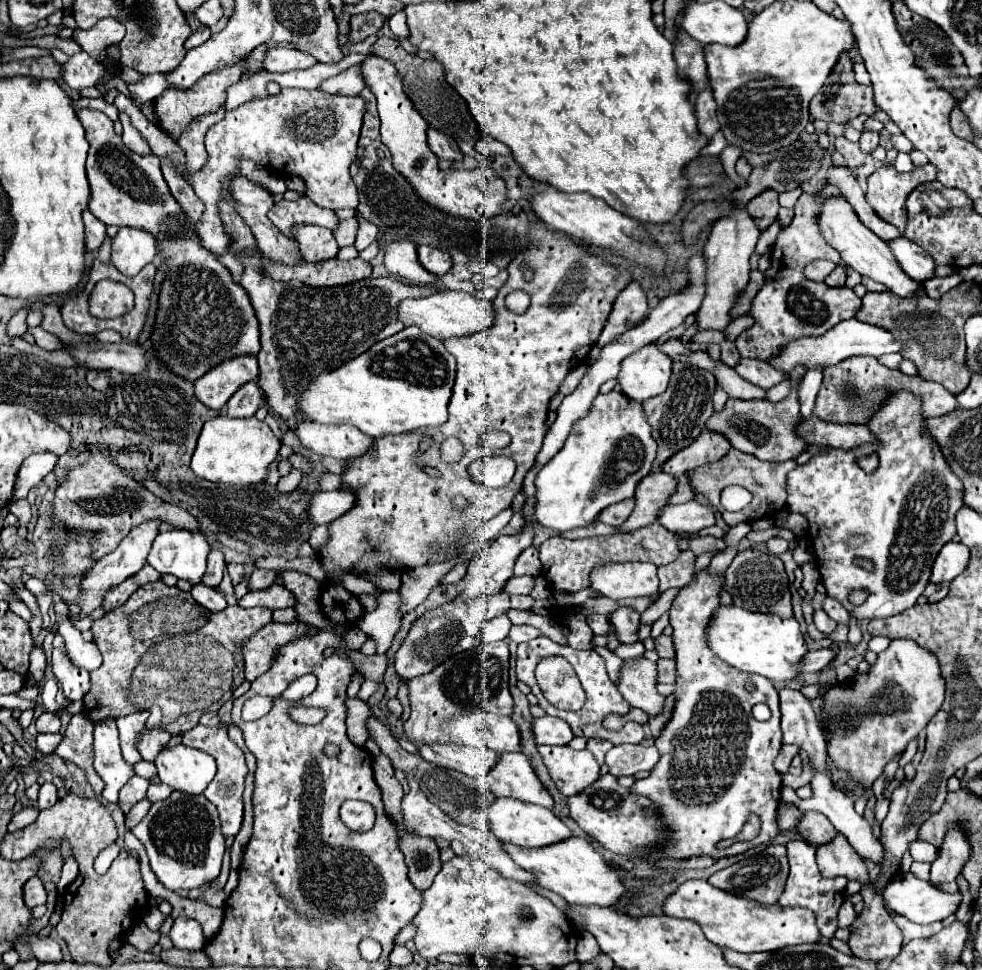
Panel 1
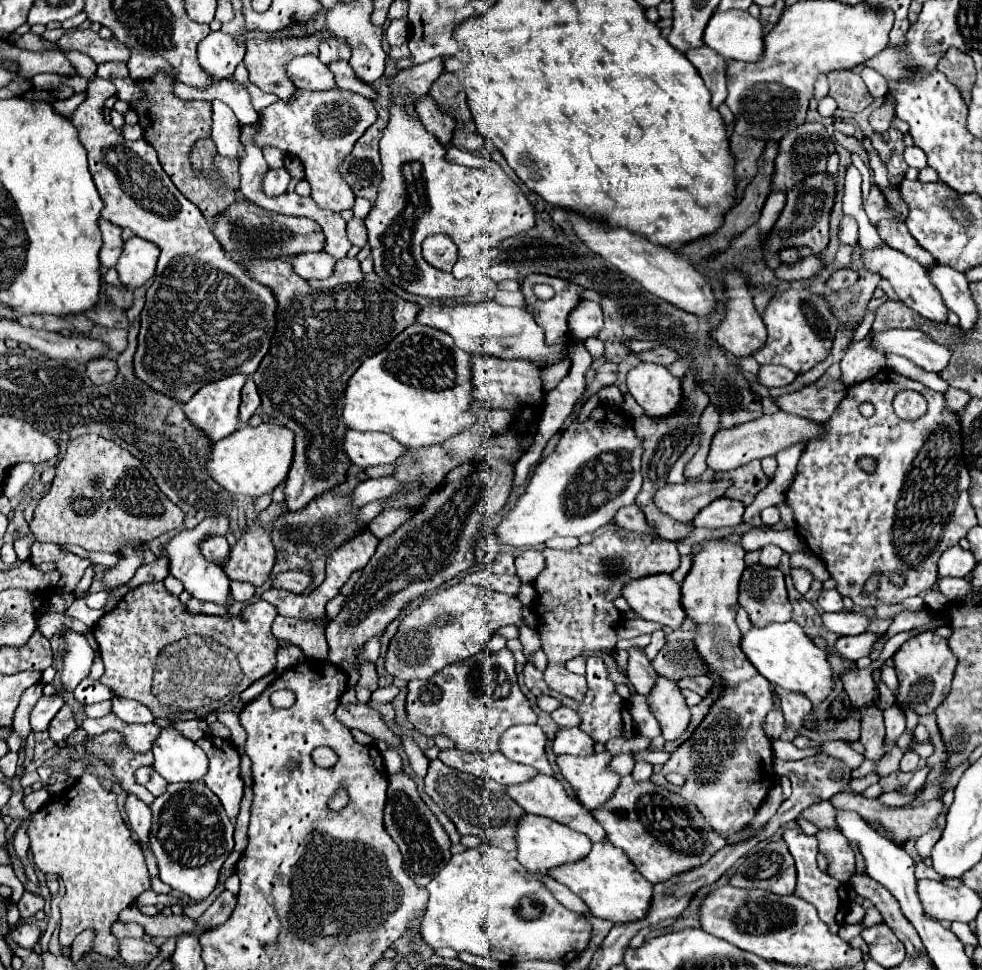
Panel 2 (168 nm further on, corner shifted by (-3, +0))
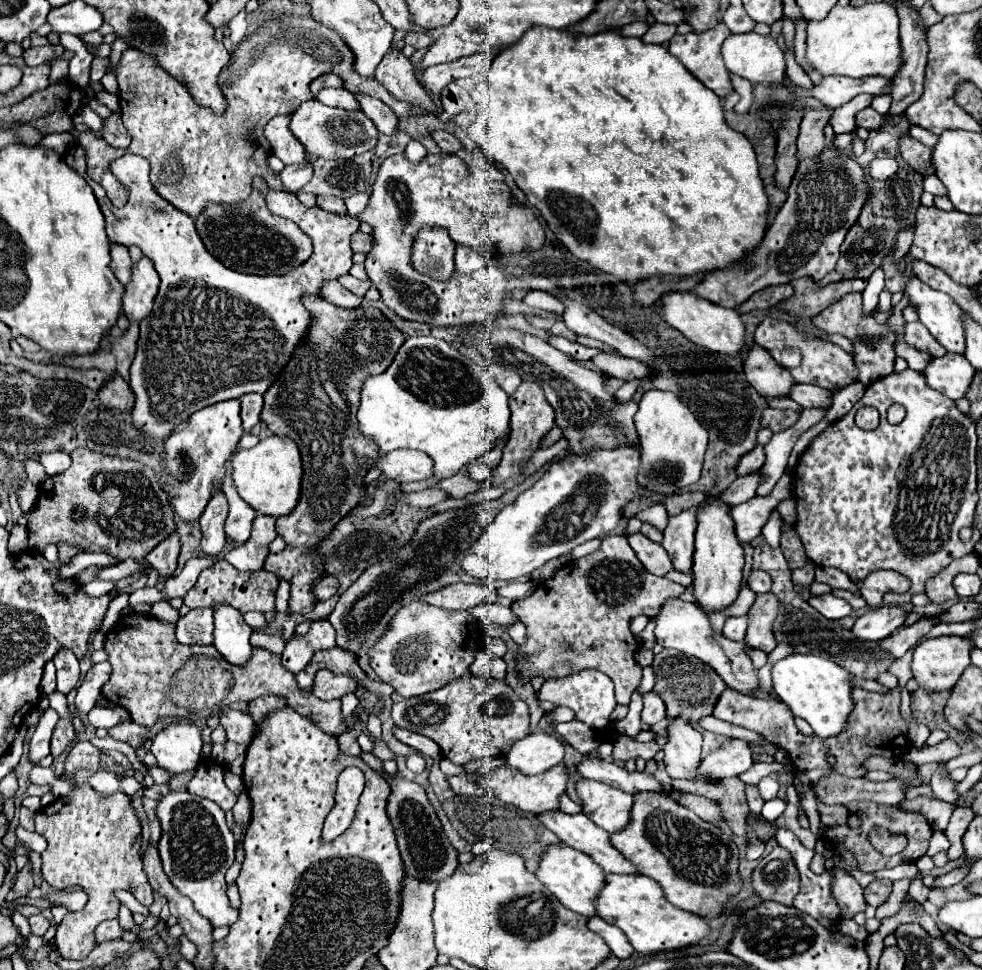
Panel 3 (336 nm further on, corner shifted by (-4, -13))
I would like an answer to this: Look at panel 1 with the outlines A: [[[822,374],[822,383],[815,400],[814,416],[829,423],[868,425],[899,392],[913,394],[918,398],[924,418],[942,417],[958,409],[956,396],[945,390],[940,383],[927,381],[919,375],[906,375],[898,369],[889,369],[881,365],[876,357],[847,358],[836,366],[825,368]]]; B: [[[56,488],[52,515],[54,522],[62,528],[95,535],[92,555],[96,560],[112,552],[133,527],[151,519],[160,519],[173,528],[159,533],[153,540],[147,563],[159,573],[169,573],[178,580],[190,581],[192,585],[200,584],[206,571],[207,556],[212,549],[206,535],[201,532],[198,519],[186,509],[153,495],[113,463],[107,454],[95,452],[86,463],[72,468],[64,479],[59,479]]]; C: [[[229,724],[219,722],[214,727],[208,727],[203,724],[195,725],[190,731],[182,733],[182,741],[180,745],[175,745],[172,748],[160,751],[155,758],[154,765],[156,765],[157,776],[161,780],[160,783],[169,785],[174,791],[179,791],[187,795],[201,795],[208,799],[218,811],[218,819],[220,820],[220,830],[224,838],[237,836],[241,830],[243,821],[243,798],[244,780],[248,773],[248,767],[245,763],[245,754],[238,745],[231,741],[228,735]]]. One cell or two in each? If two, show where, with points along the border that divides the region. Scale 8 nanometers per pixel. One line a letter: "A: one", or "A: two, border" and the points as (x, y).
A: one
B: two, border (173, 528), (187, 530), (200, 532)
C: two, border (181, 744), (200, 749), (215, 761), (214, 777), (204, 789), (204, 793)

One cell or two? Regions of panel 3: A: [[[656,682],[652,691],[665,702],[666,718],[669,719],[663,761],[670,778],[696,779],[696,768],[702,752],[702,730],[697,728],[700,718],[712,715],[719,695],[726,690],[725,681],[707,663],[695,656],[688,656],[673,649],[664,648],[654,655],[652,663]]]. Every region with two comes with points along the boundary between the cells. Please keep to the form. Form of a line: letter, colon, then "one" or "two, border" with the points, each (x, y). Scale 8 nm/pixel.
A: two, border (669, 719), (684, 718), (696, 726)

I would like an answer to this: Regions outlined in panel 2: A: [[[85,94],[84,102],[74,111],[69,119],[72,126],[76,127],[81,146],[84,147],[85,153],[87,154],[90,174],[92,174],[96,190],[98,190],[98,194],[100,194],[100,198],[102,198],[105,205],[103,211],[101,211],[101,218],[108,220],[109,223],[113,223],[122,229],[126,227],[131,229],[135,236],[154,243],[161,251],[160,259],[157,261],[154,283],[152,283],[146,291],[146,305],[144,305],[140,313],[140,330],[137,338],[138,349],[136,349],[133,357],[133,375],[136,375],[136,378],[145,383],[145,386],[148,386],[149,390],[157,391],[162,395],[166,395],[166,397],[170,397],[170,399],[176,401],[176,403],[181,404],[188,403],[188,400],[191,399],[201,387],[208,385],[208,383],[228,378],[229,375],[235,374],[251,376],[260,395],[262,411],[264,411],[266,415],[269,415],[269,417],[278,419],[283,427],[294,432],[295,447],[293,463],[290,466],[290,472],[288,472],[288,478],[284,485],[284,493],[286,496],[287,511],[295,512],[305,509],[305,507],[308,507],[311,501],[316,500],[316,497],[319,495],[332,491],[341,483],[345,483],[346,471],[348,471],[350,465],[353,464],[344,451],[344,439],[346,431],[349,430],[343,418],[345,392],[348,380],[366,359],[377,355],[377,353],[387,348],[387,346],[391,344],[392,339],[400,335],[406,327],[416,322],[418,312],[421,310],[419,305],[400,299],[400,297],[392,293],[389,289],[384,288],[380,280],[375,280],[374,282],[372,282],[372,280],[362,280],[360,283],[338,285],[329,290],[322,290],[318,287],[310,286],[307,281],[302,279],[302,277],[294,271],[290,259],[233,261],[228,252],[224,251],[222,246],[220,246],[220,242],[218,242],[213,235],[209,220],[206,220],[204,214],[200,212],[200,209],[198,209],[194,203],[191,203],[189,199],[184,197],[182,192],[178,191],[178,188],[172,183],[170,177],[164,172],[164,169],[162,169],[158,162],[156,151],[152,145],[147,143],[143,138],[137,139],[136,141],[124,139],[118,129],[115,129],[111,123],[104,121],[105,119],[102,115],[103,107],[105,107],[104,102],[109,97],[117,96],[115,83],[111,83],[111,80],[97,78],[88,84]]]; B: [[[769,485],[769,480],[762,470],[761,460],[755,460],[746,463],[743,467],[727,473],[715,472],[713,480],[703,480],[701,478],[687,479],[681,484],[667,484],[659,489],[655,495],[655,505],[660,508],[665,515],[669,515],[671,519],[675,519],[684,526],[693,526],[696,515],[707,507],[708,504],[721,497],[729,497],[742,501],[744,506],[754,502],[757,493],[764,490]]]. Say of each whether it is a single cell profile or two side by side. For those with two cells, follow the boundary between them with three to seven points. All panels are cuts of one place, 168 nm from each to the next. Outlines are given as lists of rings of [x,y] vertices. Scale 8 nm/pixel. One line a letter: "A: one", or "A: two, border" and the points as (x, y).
A: two, border (241, 262), (249, 275), (270, 288), (277, 303), (276, 326), (269, 350), (250, 375)
B: two, border (713, 480), (728, 478), (732, 482), (725, 491), (725, 495)

